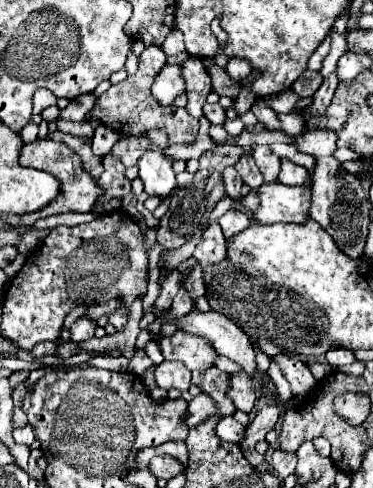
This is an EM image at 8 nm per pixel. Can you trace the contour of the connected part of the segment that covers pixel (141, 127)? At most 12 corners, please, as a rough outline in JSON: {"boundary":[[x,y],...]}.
{"boundary":[[145,47],[137,73],[99,97],[85,121],[119,135],[163,129],[169,143],[193,143],[199,121],[163,107],[151,83],[167,57]]}

